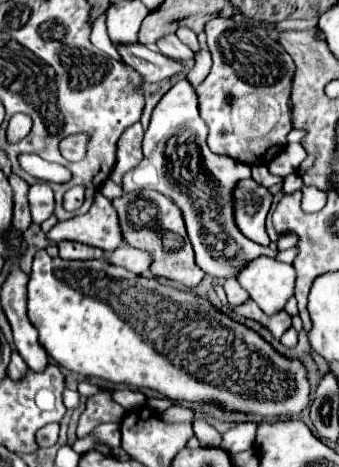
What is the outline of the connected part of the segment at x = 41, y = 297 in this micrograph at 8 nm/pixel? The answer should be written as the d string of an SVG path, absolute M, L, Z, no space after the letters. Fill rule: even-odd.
M44 249L34 255L34 269L28 279L28 319L38 329L40 343L44 345L46 353L64 369L70 369L74 373L80 373L84 377L98 377L110 383L128 385L130 389L154 389L162 393L164 397L172 401L214 401L222 405L226 411L242 411L252 415L266 415L266 417L284 417L284 415L296 415L308 405L308 393L310 385L306 381L306 371L300 361L292 361L276 353L258 333L248 329L246 325L240 325L214 309L206 299L200 299L194 293L170 289L166 285L160 285L156 279L146 279L140 275L134 275L126 271L124 267L108 265L104 261L64 261L60 257L50 257Z

